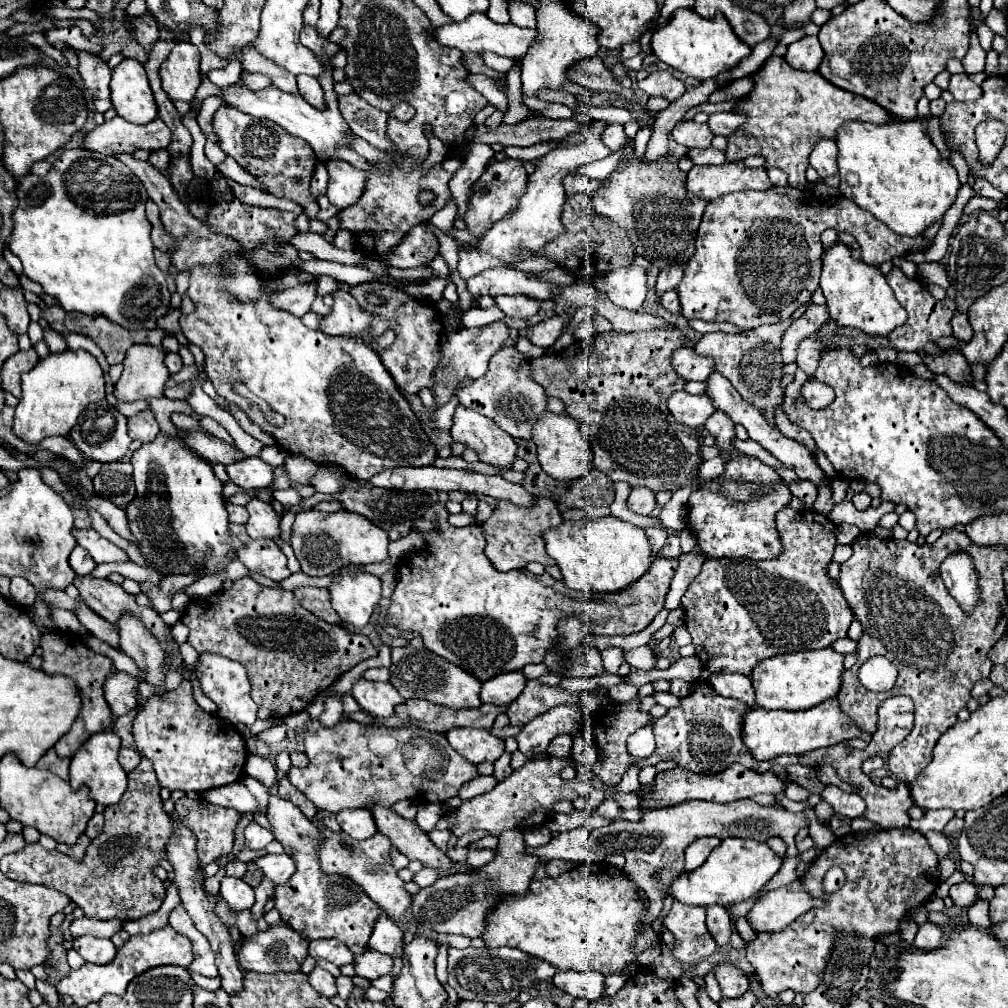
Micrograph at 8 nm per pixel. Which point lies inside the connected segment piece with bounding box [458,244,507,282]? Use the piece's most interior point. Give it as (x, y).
(472, 261)

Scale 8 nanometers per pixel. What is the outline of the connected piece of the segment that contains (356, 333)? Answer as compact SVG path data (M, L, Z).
M336 290L332 292L334 306L328 316L320 320L320 330L330 336L352 336L352 338L370 338L368 326L372 322L372 316L358 308L356 300L344 292Z

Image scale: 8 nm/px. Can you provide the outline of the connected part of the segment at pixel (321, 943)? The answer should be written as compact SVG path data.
M328 938L328 940L312 940L310 942L310 956L314 960L328 960L336 966L344 966L344 964L352 964L354 956L348 950L346 944L342 944L336 938Z

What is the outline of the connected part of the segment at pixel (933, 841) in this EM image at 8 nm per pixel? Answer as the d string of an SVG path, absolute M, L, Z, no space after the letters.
M926 832L926 840L928 840L930 848L934 850L934 854L938 856L938 860L944 860L948 856L950 844L948 844L944 834L940 834L940 832Z

